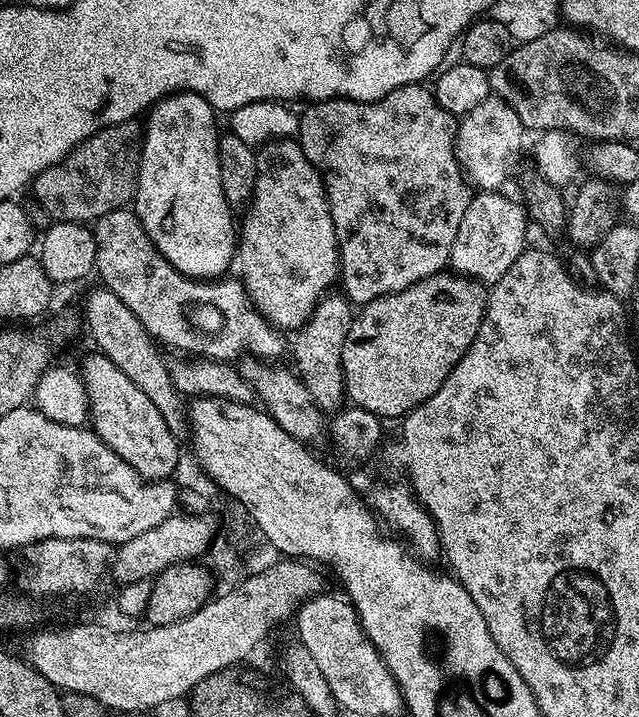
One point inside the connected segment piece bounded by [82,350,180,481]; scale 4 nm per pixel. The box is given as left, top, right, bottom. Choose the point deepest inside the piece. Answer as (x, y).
(121, 416)

